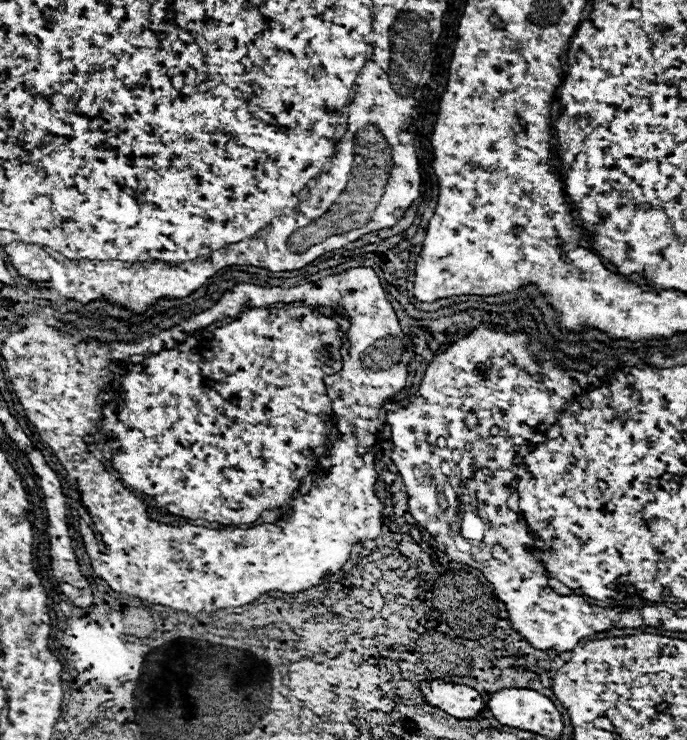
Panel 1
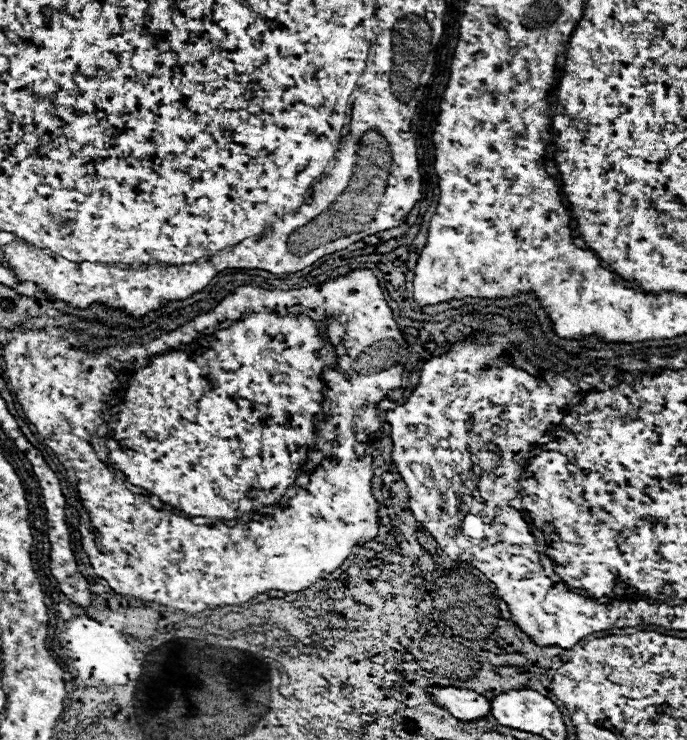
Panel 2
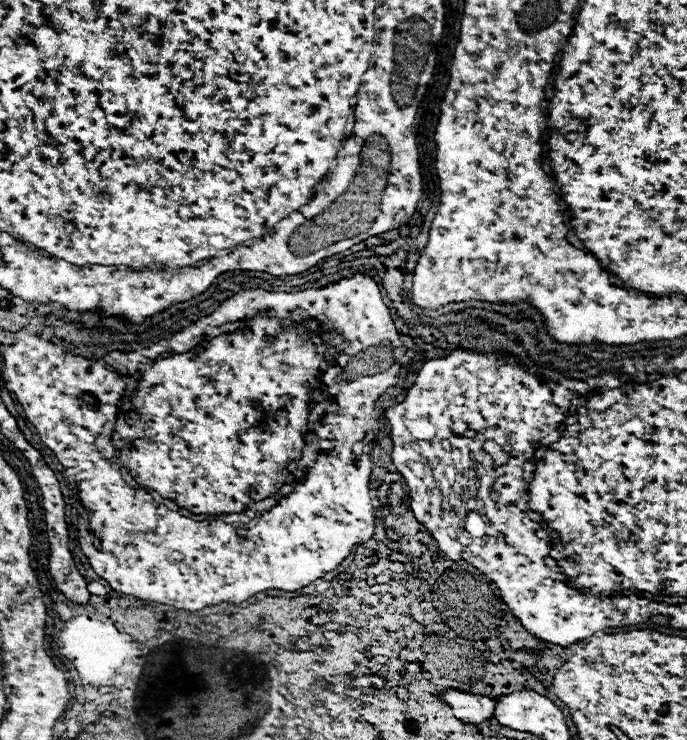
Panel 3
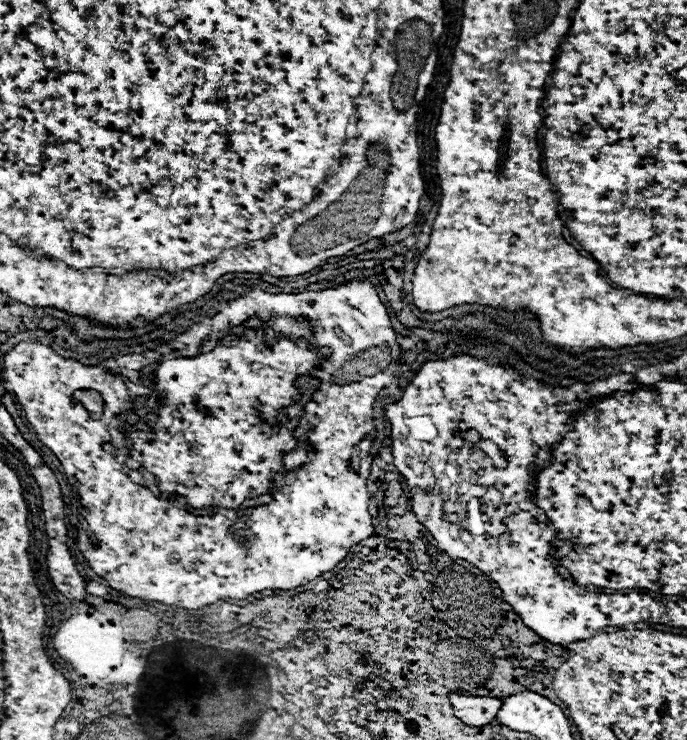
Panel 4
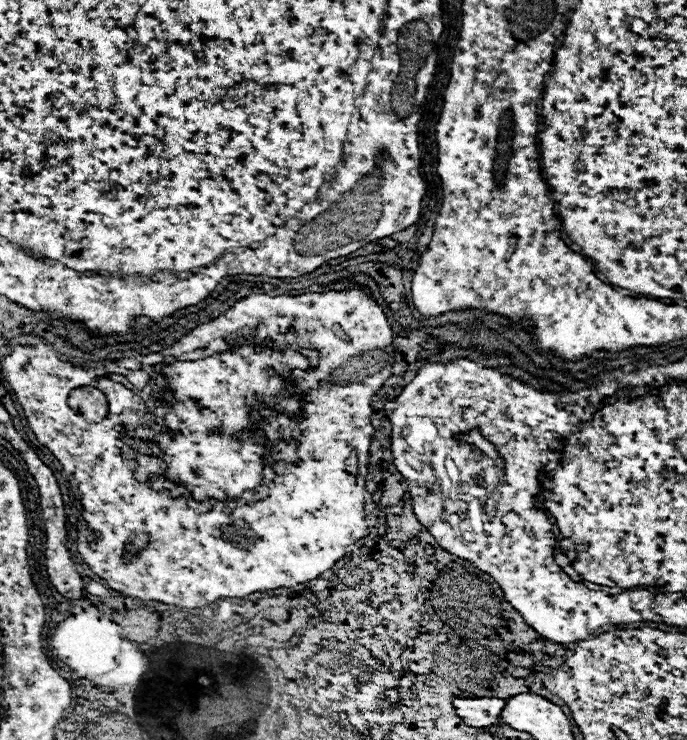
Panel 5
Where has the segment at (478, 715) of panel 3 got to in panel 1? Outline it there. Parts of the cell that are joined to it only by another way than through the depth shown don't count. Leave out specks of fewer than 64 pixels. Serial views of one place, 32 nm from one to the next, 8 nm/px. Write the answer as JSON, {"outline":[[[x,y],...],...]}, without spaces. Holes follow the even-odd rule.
{"outline":[[[434,680],[434,682],[422,684],[422,694],[432,706],[438,706],[440,710],[460,720],[476,718],[486,708],[484,698],[468,686],[444,684],[444,682]]]}

